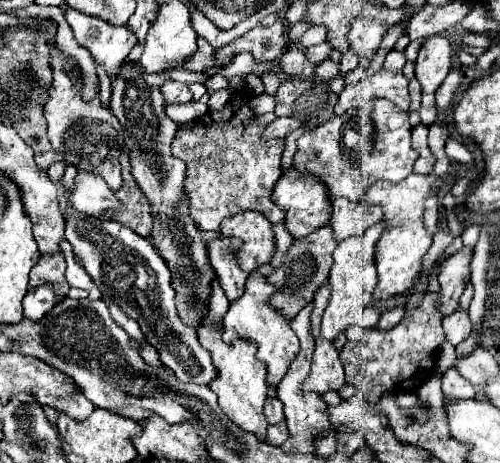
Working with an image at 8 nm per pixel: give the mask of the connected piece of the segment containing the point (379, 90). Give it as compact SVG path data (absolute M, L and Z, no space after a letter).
M384 66L358 82L352 82L348 86L344 86L338 104L334 108L334 114L340 116L350 108L360 106L360 102L364 100L372 100L372 98L388 98L392 102L396 102L396 106L404 112L410 110L410 94L408 94L408 80L402 72L392 72L386 70Z

